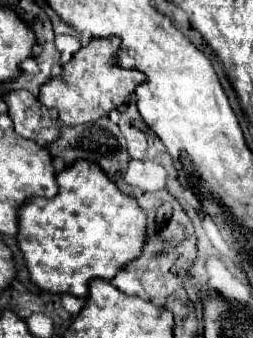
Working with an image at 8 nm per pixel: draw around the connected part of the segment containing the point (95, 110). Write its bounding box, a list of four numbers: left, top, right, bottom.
[40,37,146,125]

